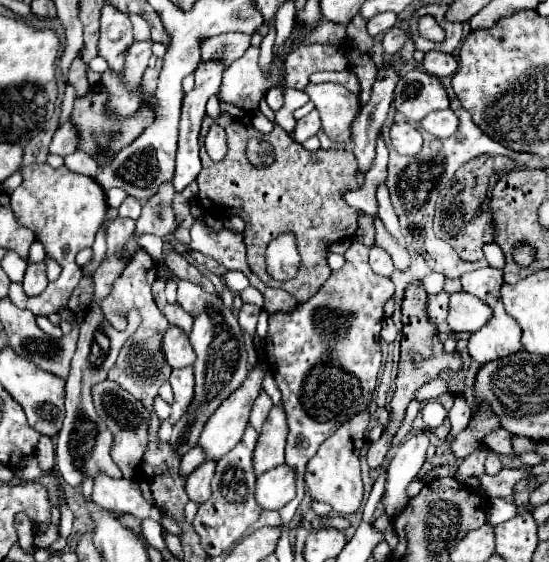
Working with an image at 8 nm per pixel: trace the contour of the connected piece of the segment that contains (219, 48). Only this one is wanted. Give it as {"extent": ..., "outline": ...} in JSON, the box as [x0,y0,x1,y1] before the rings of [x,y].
{"extent":[201,32,250,70],"outline":[[[238,32],[221,34],[201,41],[201,59],[204,61],[219,59],[225,70],[232,62],[243,57],[250,45],[249,35]]]}

